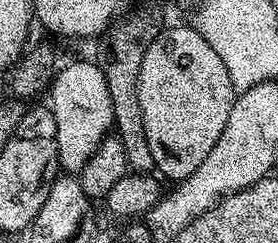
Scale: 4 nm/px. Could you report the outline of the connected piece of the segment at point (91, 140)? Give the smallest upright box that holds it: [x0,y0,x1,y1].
[49,60,115,171]

